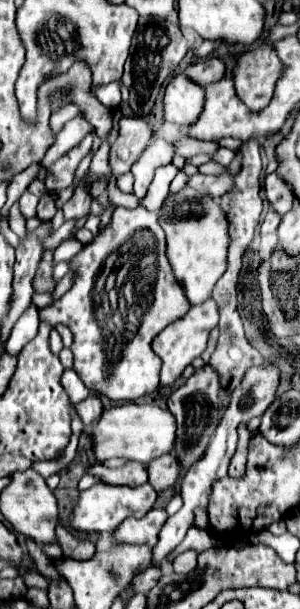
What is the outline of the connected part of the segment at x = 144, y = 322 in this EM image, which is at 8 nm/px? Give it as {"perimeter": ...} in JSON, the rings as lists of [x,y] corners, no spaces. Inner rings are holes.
{"perimeter":[[[114,210],[110,224],[100,230],[92,242],[84,244],[70,262],[70,272],[74,272],[72,288],[52,304],[50,310],[42,310],[40,318],[48,324],[62,322],[74,334],[74,370],[82,382],[112,400],[126,398],[138,400],[158,388],[160,362],[152,350],[152,340],[170,322],[182,318],[190,308],[190,302],[178,286],[170,262],[166,258],[166,236],[158,224],[158,214],[150,210]]]}

